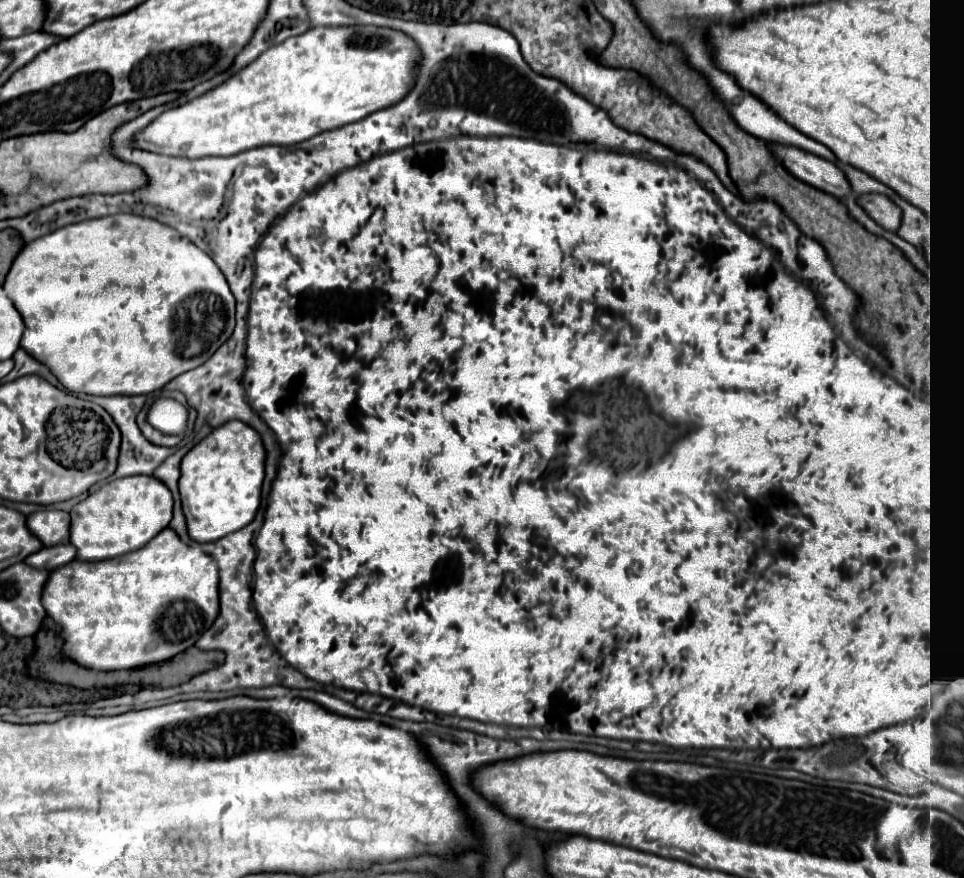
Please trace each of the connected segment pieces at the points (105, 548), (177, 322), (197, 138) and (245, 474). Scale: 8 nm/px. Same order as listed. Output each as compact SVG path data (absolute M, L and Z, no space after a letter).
M126 476L126 478L116 478L108 484L104 484L100 490L92 492L86 500L78 502L70 516L70 542L78 548L78 560L102 560L102 558L116 558L128 552L134 552L142 548L146 542L150 542L160 530L168 528L172 520L172 508L174 500L170 490L166 488L164 482L160 482L154 476Z
M114 214L106 218L94 218L84 220L78 224L70 224L66 228L58 228L52 234L46 234L38 240L32 240L22 248L22 252L16 256L6 282L4 282L6 294L14 302L16 310L24 318L24 334L20 340L20 346L46 364L50 372L62 382L64 388L70 392L84 392L94 396L112 396L112 394L124 394L124 396L136 396L136 394L150 394L154 390L160 390L164 384L168 384L172 378L184 374L186 370L192 370L200 364L204 364L216 348L220 348L230 334L234 332L234 314L236 314L236 302L228 288L228 282L222 274L222 270L214 264L214 260L200 250L196 244L192 244L188 238L180 236L178 230L152 220L144 216L134 214Z
M322 26L288 38L278 46L262 52L254 62L232 74L220 86L192 98L180 106L164 110L156 120L134 136L134 146L164 156L206 158L234 156L256 146L292 146L304 142L324 130L332 130L378 108L386 108L402 100L414 84L414 68L420 58L416 44L398 30L372 26Z
M230 420L214 428L182 458L180 496L192 540L212 542L254 520L260 506L264 460L266 450L260 434L240 420Z

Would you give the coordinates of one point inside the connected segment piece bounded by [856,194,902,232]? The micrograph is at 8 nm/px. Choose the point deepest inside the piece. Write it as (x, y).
(880, 209)

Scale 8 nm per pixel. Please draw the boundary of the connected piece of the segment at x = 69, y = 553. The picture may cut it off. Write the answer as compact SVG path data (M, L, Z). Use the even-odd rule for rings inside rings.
M62 544L62 546L50 546L34 552L34 556L28 556L24 562L34 566L34 568L44 568L44 570L56 570L76 558L76 548L72 544Z

